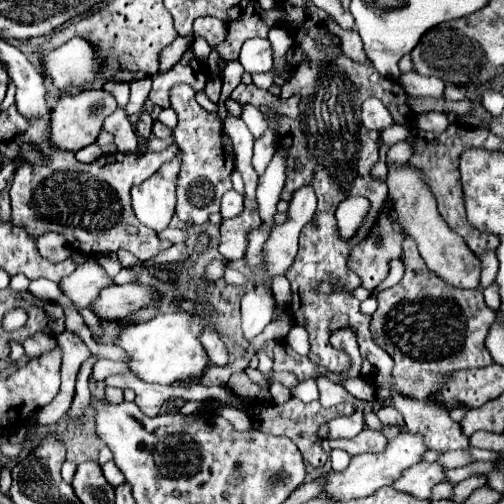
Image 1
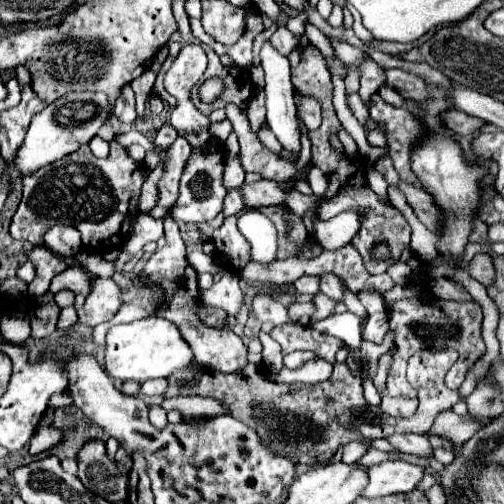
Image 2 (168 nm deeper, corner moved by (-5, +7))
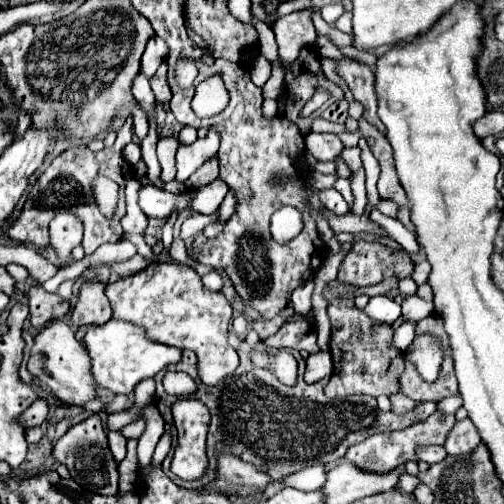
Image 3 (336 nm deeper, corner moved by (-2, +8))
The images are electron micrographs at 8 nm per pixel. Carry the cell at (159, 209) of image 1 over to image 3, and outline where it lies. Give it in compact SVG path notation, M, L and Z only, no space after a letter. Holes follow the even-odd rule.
M150 264L130 278L120 278L108 284L106 296L112 304L114 318L146 328L150 340L194 350L200 368L198 376L204 384L214 386L238 368L238 354L226 340L232 308L224 294L206 290L200 276L186 264Z

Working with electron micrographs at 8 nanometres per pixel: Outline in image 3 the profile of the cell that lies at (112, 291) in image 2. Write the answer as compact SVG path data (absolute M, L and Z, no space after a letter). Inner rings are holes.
M84 282L78 294L78 302L72 310L74 326L98 326L106 324L112 318L110 302L104 294L102 282Z

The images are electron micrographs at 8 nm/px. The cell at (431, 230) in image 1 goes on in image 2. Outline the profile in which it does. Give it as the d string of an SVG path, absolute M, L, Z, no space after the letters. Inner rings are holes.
M477 253L469 265L467 265L467 271L473 279L477 279L479 283L483 283L485 287L493 283L493 277L495 277L495 269L493 269L493 261L489 255L483 255L483 253Z

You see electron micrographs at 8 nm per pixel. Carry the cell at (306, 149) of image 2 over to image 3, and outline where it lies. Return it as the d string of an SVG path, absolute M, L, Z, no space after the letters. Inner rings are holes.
M300 10L288 16L282 16L274 24L276 42L284 62L294 62L302 46L308 46L316 40L316 30L312 24L312 12Z

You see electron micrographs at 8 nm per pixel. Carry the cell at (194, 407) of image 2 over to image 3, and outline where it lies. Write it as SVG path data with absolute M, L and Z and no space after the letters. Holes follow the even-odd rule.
M142 418L136 420L136 422L132 422L132 424L128 424L128 426L124 426L120 430L120 434L126 436L126 438L138 438L142 432L144 432L144 420Z

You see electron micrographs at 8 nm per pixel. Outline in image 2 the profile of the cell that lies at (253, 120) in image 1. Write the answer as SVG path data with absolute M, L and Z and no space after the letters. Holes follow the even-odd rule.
M261 127L261 129L259 129L259 133L257 133L257 137L259 137L259 141L261 141L267 149L271 149L273 153L279 153L279 151L281 151L279 141L273 137L273 133L271 133L271 129L269 129L269 127Z

